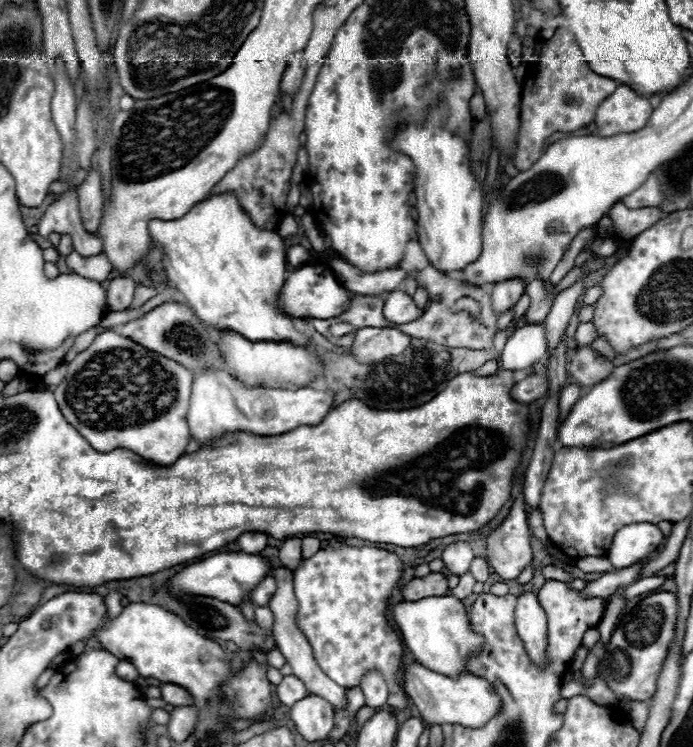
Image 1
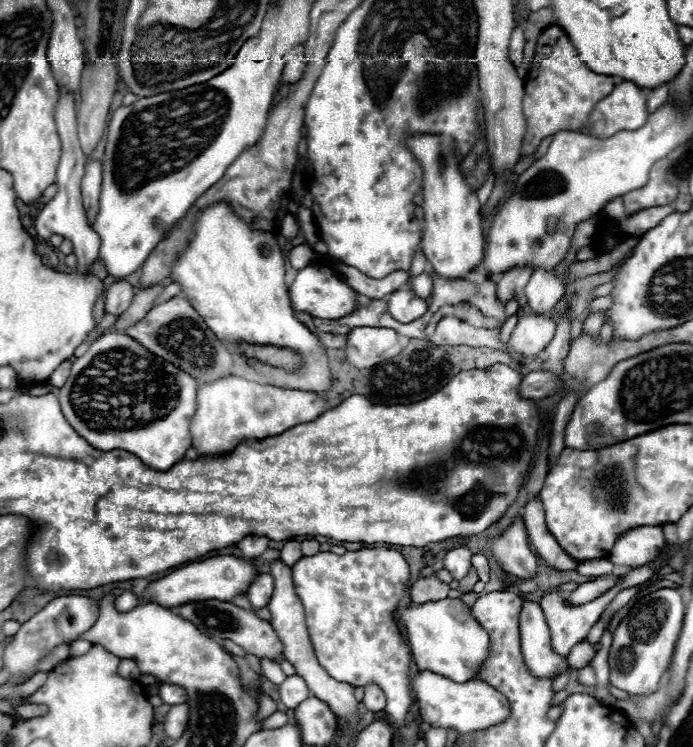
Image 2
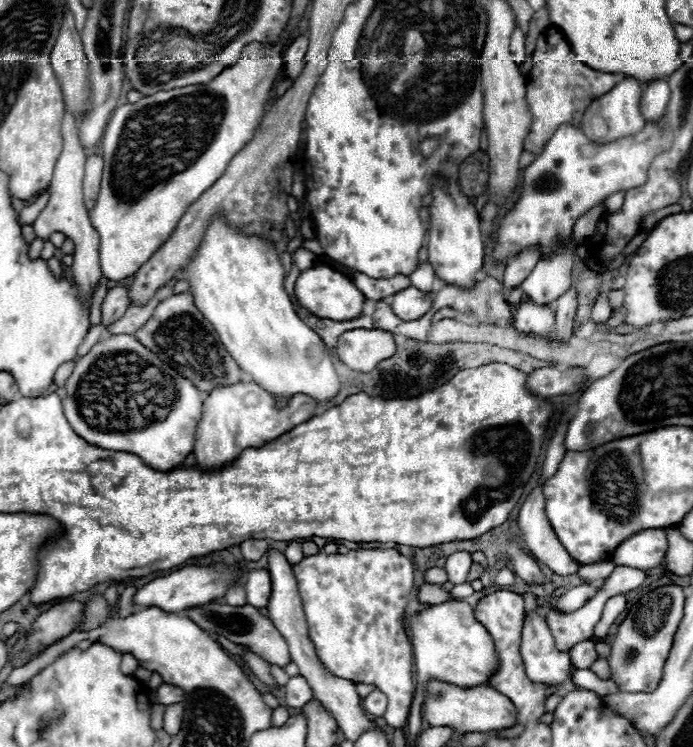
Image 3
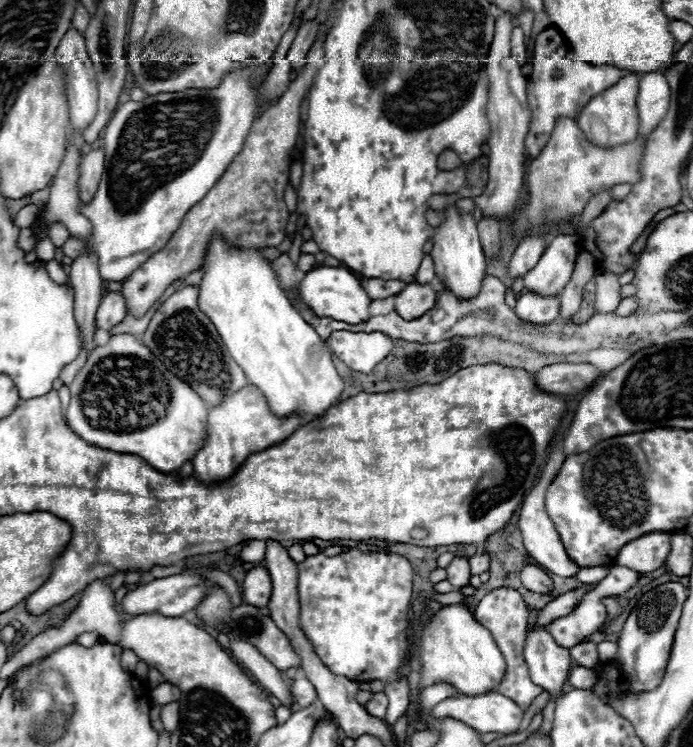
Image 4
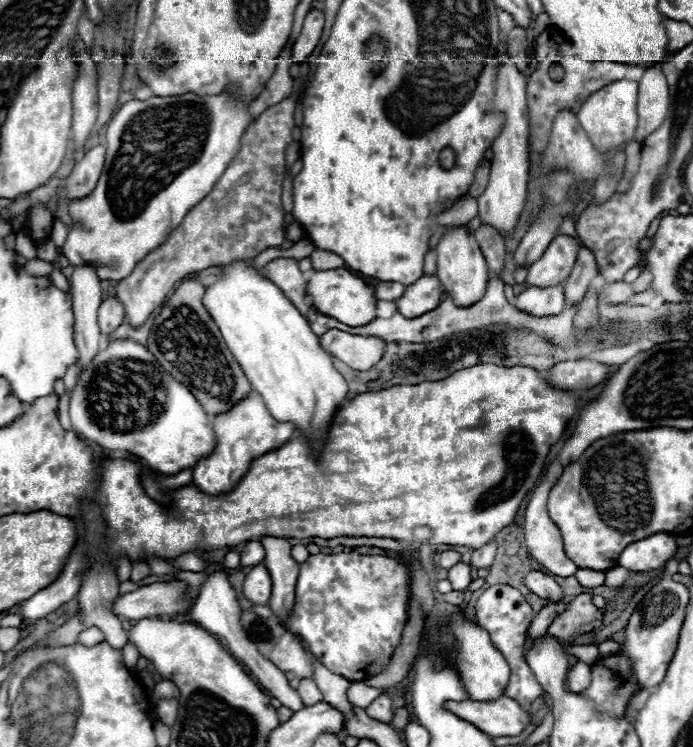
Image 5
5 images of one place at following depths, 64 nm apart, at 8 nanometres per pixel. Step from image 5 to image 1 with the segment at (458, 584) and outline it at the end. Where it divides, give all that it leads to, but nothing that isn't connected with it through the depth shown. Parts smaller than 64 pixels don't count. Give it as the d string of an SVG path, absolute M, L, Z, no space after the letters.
M452 542L442 550L444 566L456 576L462 576L464 572L468 572L468 566L472 560L474 560L474 554L468 542Z

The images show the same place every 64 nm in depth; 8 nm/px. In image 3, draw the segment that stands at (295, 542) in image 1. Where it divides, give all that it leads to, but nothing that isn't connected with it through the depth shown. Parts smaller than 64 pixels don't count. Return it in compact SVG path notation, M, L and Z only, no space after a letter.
M290 542L290 544L286 546L286 550L284 550L284 556L286 556L286 560L288 560L290 564L298 564L298 562L304 558L302 548L300 548L298 542Z

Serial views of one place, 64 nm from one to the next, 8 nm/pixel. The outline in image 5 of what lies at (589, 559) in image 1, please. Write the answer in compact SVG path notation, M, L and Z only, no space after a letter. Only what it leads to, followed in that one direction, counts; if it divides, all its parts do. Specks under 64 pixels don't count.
M578 568L578 572L576 572L576 580L580 582L580 586L586 586L586 588L602 586L604 584L604 578L606 578L606 572L602 572L602 570Z

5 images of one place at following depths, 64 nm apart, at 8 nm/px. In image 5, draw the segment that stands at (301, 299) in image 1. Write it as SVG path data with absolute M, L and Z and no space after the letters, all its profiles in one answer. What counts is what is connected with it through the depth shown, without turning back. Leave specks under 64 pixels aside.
M314 270L312 278L306 284L306 296L312 300L312 306L324 314L332 316L348 326L368 324L376 318L376 296L372 296L372 288L350 270Z

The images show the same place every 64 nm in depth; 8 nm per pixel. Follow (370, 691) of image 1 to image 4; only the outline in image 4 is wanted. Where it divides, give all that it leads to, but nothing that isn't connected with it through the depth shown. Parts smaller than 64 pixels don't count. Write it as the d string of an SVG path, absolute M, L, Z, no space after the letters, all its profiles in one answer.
M382 692L374 694L372 700L368 700L368 702L364 704L364 708L366 708L366 712L368 712L370 716L376 716L376 718L384 720L386 708L388 708L388 698L386 698L386 694L382 694Z

